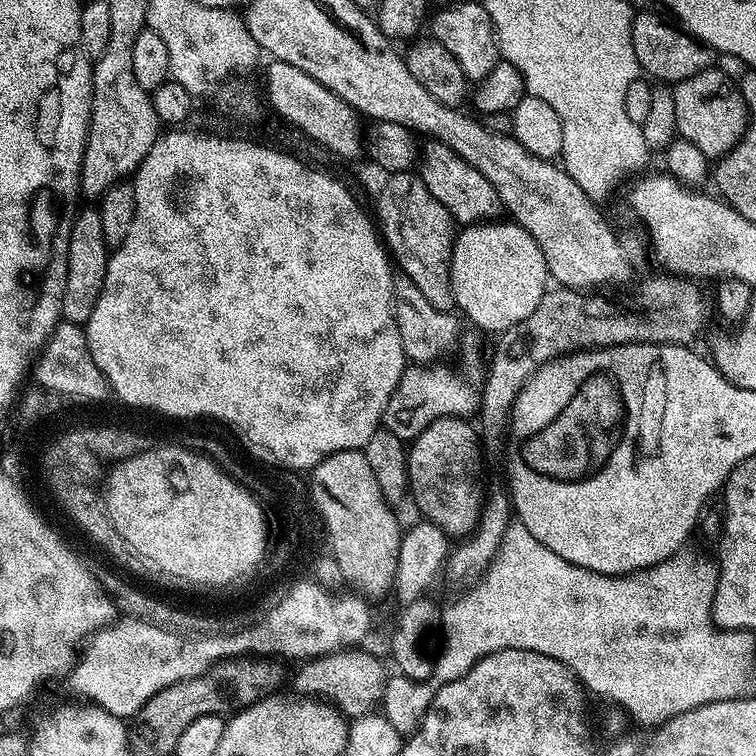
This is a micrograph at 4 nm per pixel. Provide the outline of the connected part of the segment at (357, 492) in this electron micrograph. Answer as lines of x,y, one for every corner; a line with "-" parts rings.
342,450
330,454
324,460
319,461
316,468
311,469
311,476
312,500
316,503
314,508
323,518
328,517
324,529
332,528
332,534
327,540
335,545
335,555
340,556
343,583
345,585
347,583
353,584
361,592
357,593
364,598
384,596
387,592
391,593
396,582
402,527
400,528
395,514
392,513
393,505
385,499
382,490
379,488
378,480
367,462
367,458
364,457
363,451

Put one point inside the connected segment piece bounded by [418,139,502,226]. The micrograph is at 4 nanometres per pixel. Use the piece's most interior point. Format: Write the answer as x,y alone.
470,200

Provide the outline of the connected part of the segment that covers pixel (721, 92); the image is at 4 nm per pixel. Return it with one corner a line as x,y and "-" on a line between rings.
713,66
702,70
702,74
694,74
694,78
680,80
672,88
674,94
674,118
676,119
676,131
679,139
686,142
694,142
702,154
710,158
726,156
730,150
744,136
748,128
748,107
742,98
742,94
736,88
736,84
725,72
721,72
719,67

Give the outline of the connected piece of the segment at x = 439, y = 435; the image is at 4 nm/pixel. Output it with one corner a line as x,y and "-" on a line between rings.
447,416
422,430
416,439
411,441
407,449
407,487
410,489
412,500
420,507
425,521
438,526
449,538
468,538
477,530
480,515
486,505
484,496
484,464
480,461
480,440
477,429
468,425
464,418

